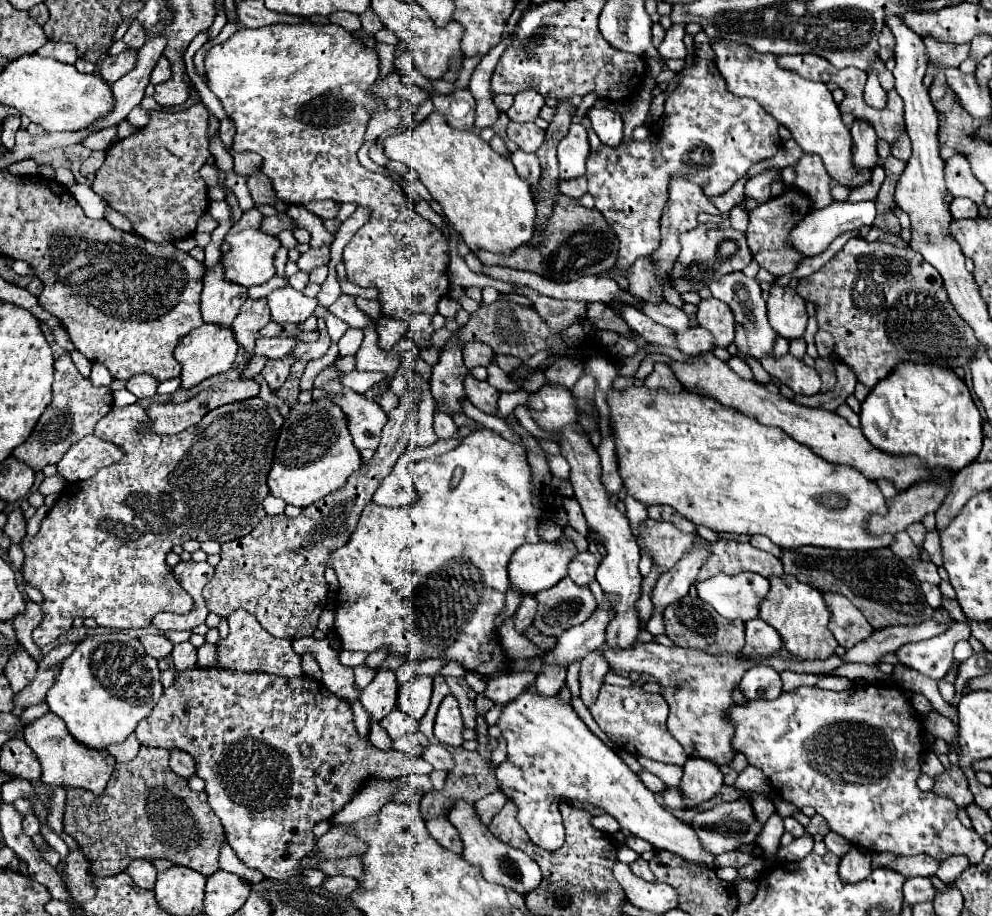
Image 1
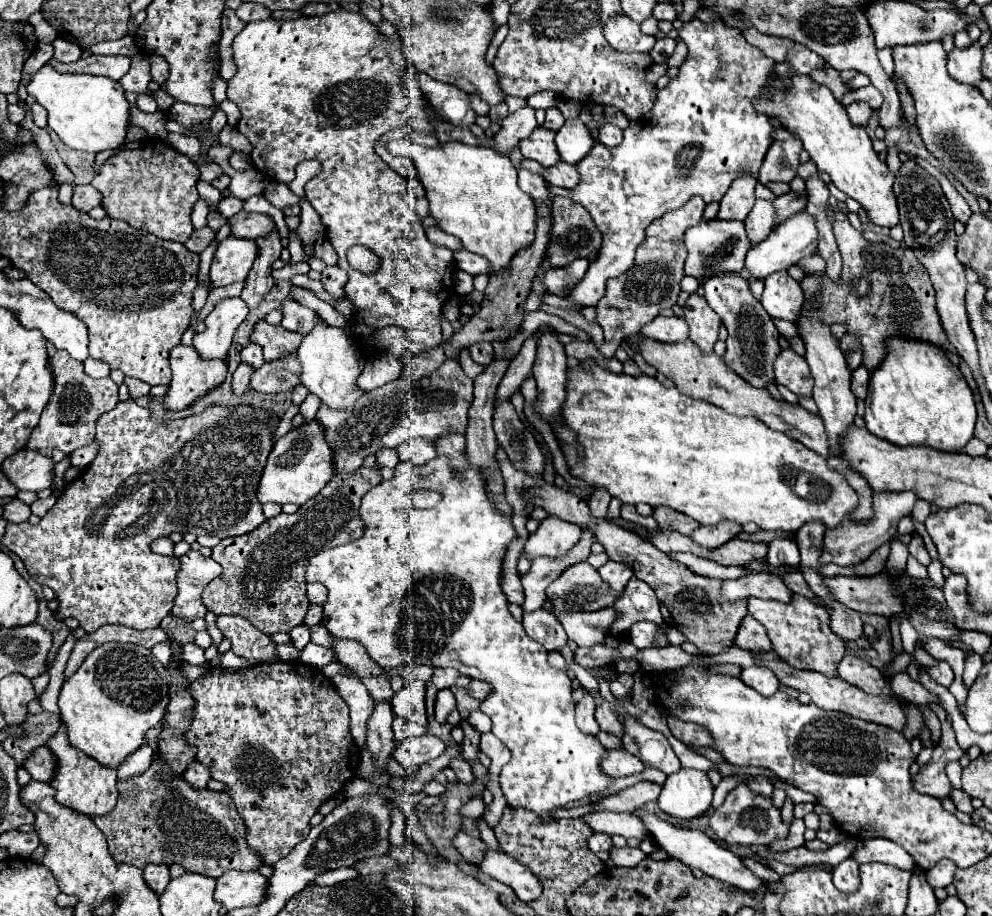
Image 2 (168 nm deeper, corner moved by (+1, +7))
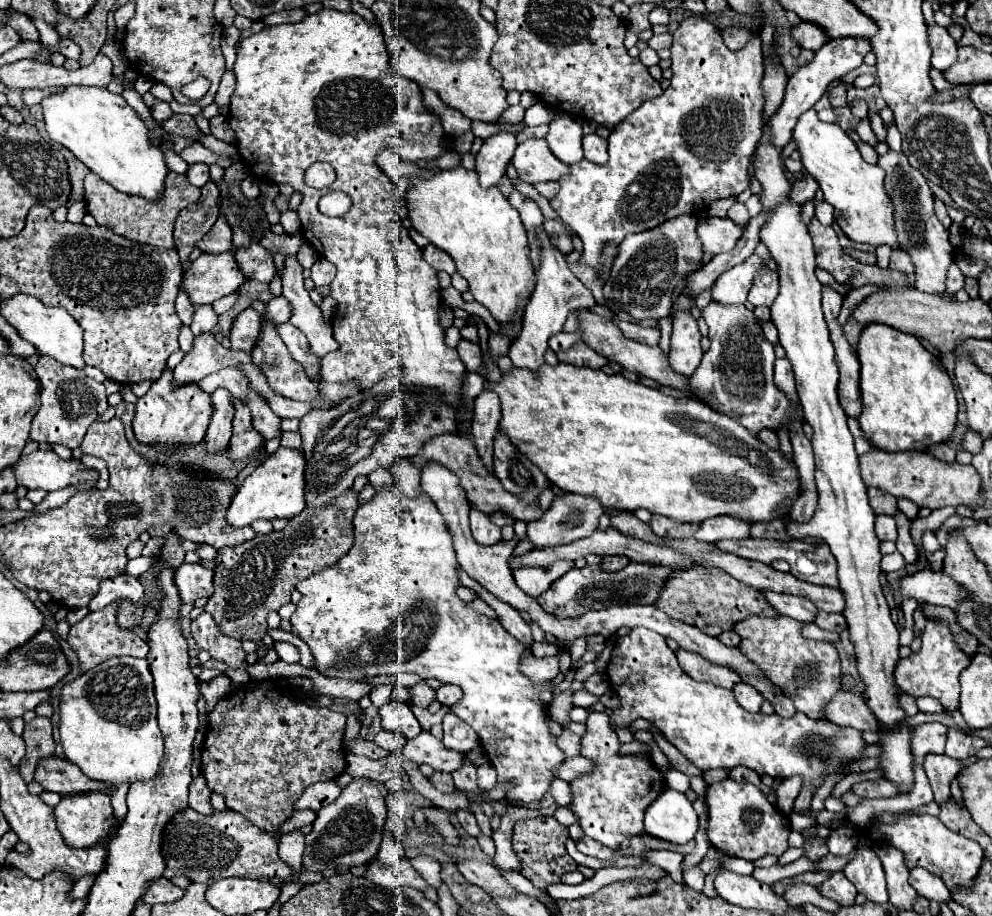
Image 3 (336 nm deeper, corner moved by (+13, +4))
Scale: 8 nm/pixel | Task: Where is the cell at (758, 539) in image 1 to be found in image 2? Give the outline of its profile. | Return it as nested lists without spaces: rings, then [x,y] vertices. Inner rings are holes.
[[[772,540],[768,548],[768,562],[772,566],[782,566],[782,564],[798,564],[800,562],[800,552],[796,548],[794,540]]]

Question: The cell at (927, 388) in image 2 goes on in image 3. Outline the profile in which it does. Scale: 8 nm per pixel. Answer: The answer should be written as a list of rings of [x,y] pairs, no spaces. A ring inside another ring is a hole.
[[[872,323],[860,335],[858,361],[862,365],[862,413],[858,423],[870,445],[882,451],[926,451],[930,445],[944,443],[952,437],[958,415],[952,379],[940,359],[928,353],[916,337]]]

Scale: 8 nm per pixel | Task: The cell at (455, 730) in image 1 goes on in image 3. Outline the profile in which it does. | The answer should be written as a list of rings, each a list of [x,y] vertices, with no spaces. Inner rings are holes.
[[[416,685],[412,687],[412,703],[420,705],[420,707],[428,707],[434,699],[436,699],[436,691],[428,685]]]

